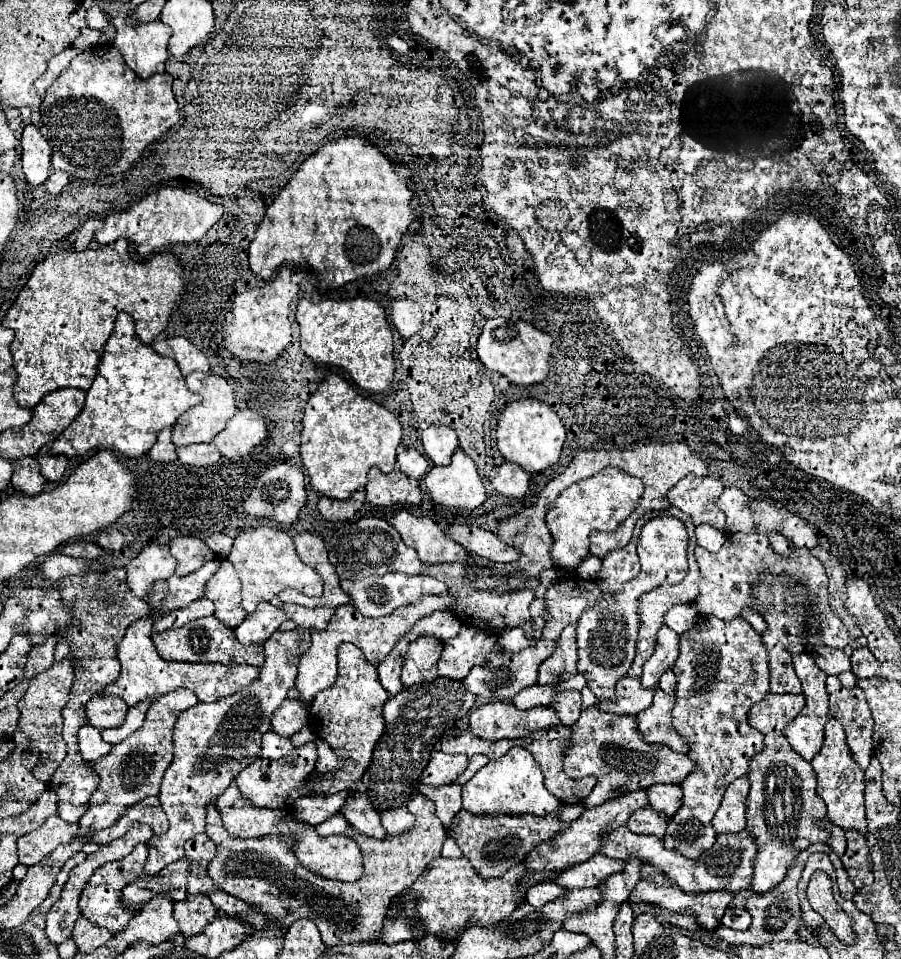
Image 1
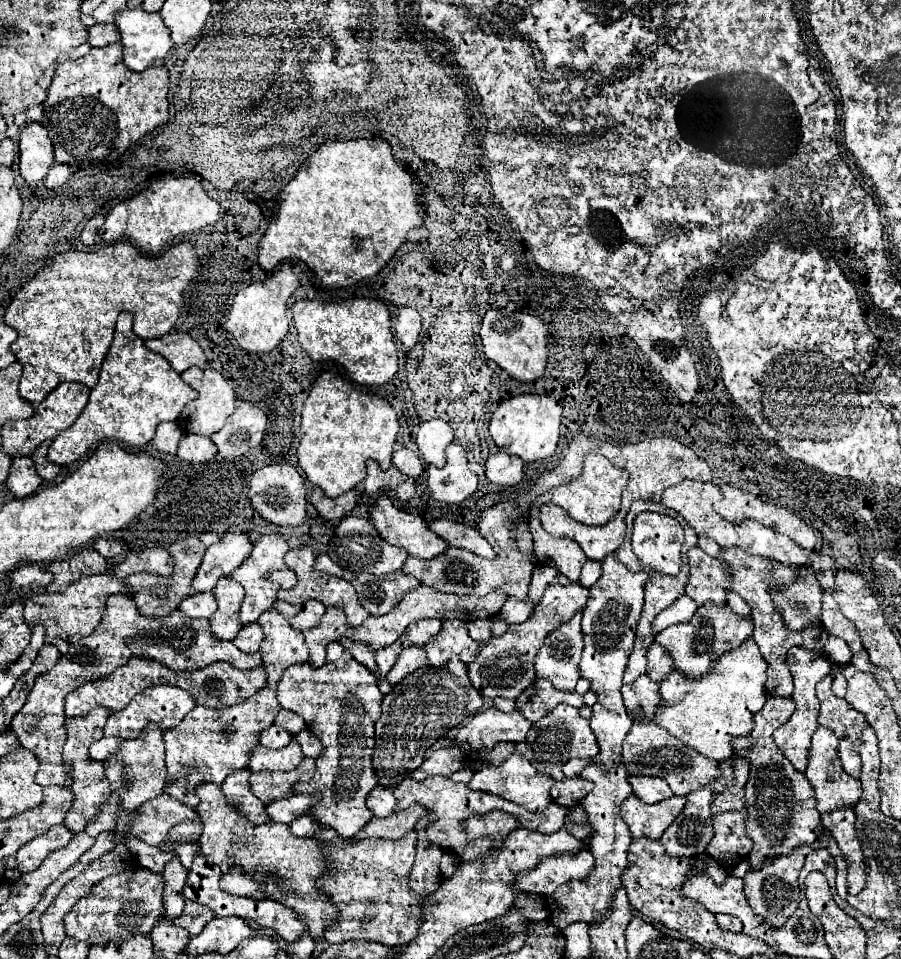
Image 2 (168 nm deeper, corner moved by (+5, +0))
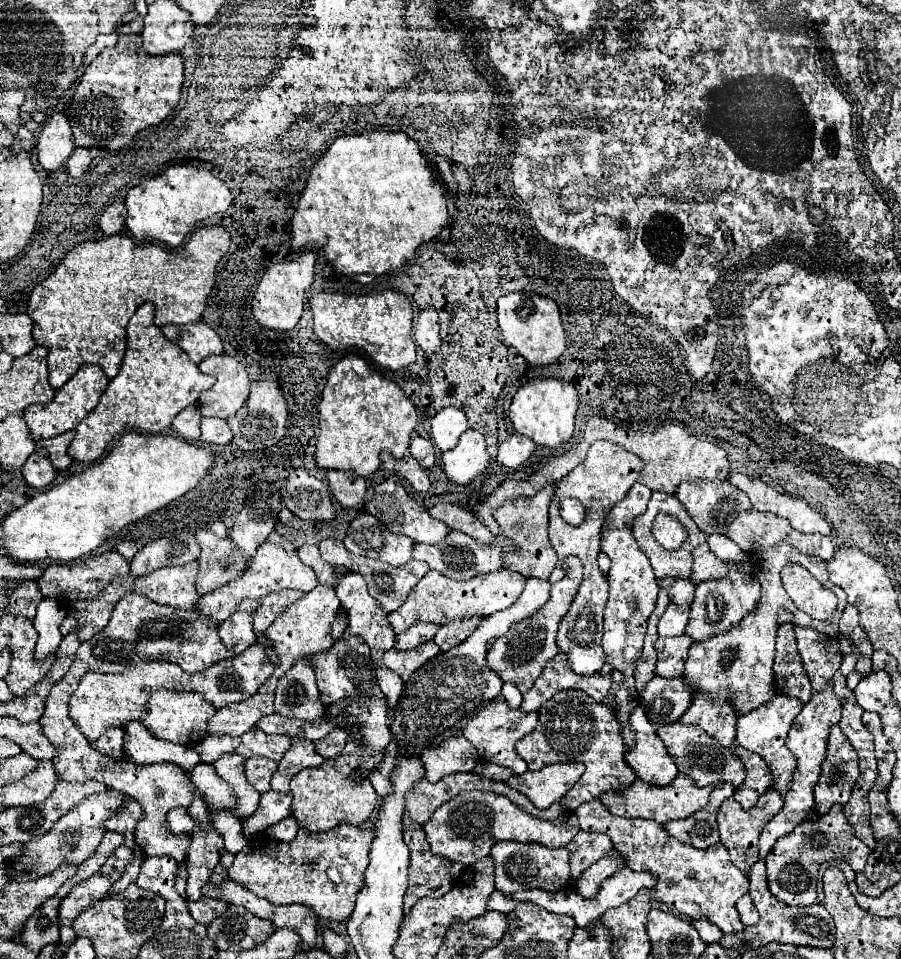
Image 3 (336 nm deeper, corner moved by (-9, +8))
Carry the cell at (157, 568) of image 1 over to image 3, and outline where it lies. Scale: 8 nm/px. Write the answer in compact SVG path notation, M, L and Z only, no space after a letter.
M180 532L146 544L130 562L130 574L142 576L162 566L182 566L186 562L198 560L198 556L200 548L194 540L194 534Z

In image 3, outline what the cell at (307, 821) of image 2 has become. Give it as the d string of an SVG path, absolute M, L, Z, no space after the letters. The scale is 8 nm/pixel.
M288 816L288 818L284 818L282 822L278 822L278 824L274 824L274 826L268 826L268 828L266 828L266 834L268 834L270 838L274 838L274 840L290 842L290 840L294 840L298 828L300 828L300 826L298 826L298 820L296 820L294 816Z

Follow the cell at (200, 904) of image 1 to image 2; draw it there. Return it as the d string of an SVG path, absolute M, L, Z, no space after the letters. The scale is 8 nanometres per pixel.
M186 900L186 906L184 906L184 912L174 920L178 926L186 928L190 936L196 936L204 930L204 926L214 918L214 912L208 908L208 906L202 906L202 904L196 904L196 902L190 902Z

